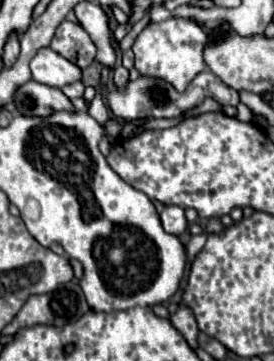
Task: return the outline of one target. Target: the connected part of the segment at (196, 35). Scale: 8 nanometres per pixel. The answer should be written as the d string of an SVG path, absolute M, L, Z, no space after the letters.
M171 18L165 22L149 24L135 40L133 52L135 52L135 68L139 68L141 76L153 76L163 78L171 82L179 92L187 88L187 84L205 70L203 60L203 48L207 44L207 32L201 24L189 20L189 18Z

